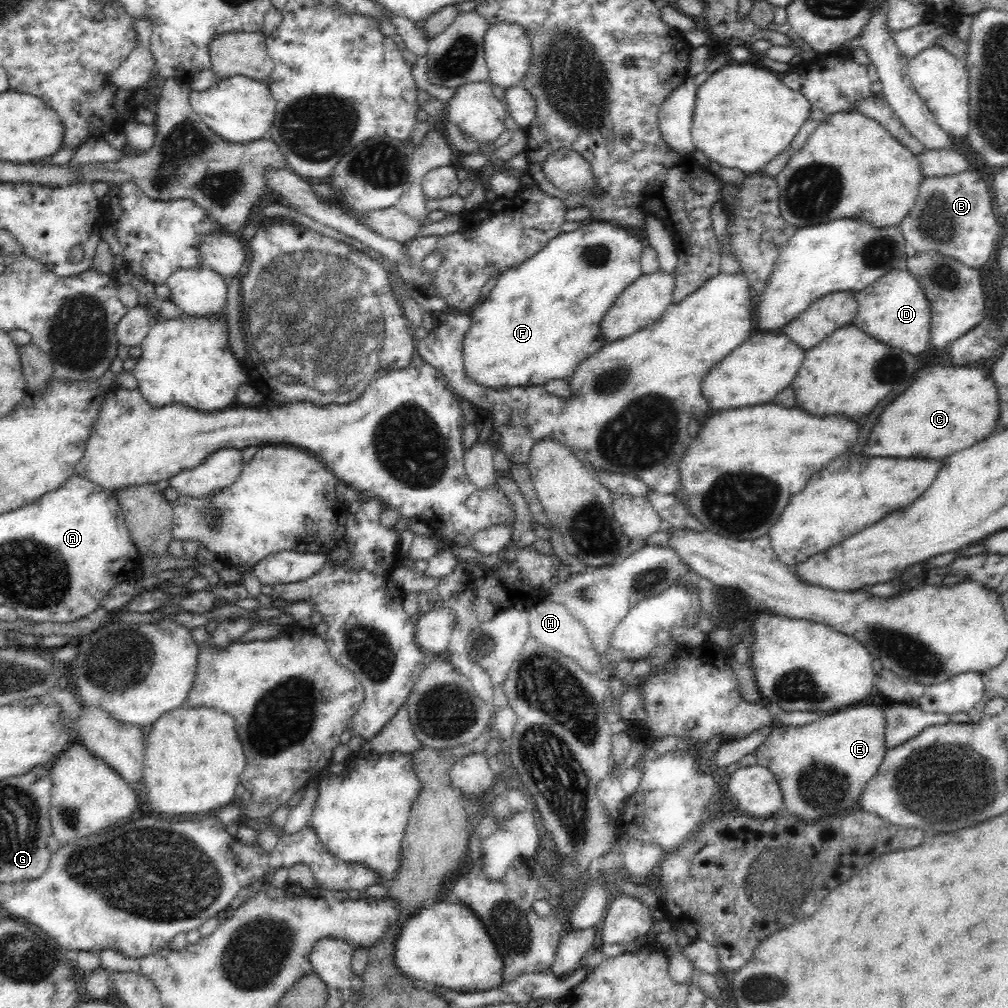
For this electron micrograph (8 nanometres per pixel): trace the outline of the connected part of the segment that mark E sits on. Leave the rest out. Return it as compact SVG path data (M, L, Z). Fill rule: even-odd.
M850 706L838 714L826 714L804 726L774 726L766 740L753 752L760 766L772 771L780 785L783 808L806 820L848 810L860 800L868 781L878 772L888 745L885 743L887 722L884 709L878 706Z

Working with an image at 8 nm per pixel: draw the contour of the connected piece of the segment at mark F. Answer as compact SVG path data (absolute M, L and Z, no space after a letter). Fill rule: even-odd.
M589 219L577 229L569 232L560 232L558 236L536 252L532 258L528 258L519 265L507 268L500 272L496 278L496 285L492 288L489 295L482 300L477 308L475 307L469 313L471 317L470 328L463 340L463 363L466 374L478 384L489 386L490 388L504 388L504 386L530 386L543 385L545 382L554 379L569 379L576 370L576 367L588 357L591 357L596 351L602 348L607 342L601 331L601 322L607 315L608 309L612 308L614 301L623 293L623 290L631 285L637 278L643 275L641 269L640 257L645 249L646 242L637 232L624 228L619 224L608 220Z

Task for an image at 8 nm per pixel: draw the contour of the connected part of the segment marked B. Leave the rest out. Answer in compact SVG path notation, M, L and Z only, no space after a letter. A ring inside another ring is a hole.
M976 169L944 176L923 176L916 203L901 220L901 233L910 252L940 253L980 268L996 253L1002 237L990 188Z

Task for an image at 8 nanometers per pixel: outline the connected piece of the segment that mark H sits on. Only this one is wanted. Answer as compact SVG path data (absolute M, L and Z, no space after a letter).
M547 597L532 602L529 610L529 634L540 645L558 650L564 656L573 658L584 670L602 678L610 678L600 669L600 657L594 651L586 629L578 622L571 612L562 604L550 601Z

